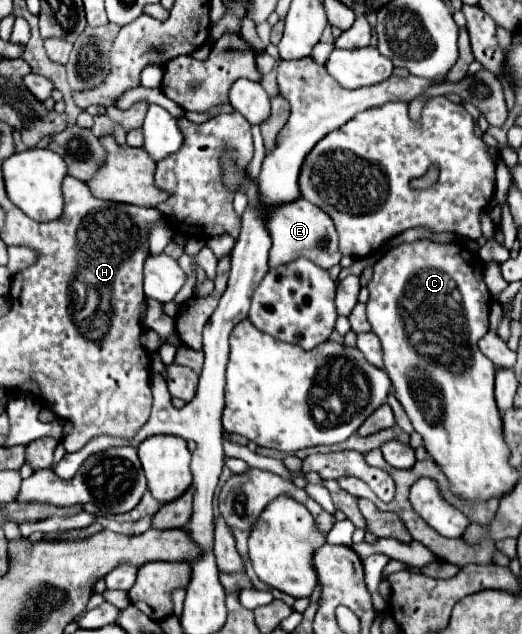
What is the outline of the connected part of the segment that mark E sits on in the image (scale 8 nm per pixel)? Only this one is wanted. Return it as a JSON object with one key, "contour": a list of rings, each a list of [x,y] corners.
{"contour":[[[303,197],[299,201],[293,201],[289,205],[269,211],[267,229],[273,239],[273,247],[269,253],[271,267],[285,265],[299,257],[305,257],[323,269],[331,269],[333,265],[337,265],[341,261],[341,251],[337,247],[337,231],[335,231],[331,217],[325,217],[325,211],[317,209],[317,205],[305,201]]]}

